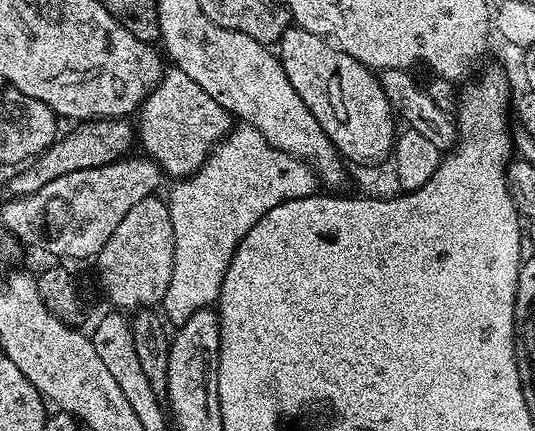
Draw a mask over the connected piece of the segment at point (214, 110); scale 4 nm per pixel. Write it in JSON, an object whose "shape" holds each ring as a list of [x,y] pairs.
{"shape":[[[178,68],[164,69],[163,79],[139,107],[138,118],[137,142],[143,145],[142,153],[155,162],[164,175],[171,177],[172,174],[175,180],[196,174],[212,150],[233,129],[233,115]]]}

